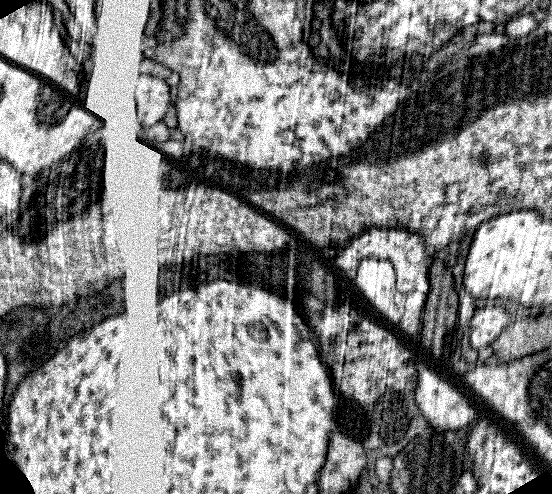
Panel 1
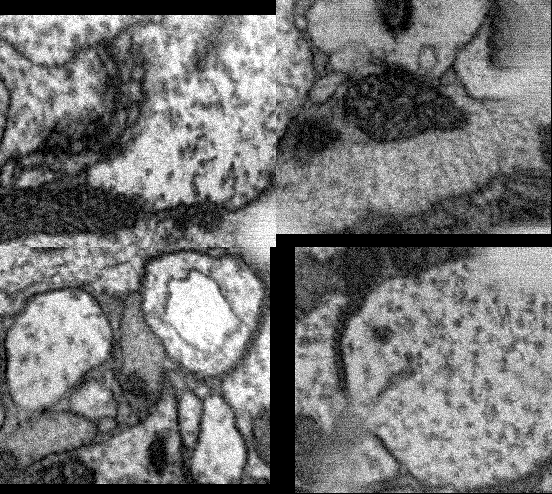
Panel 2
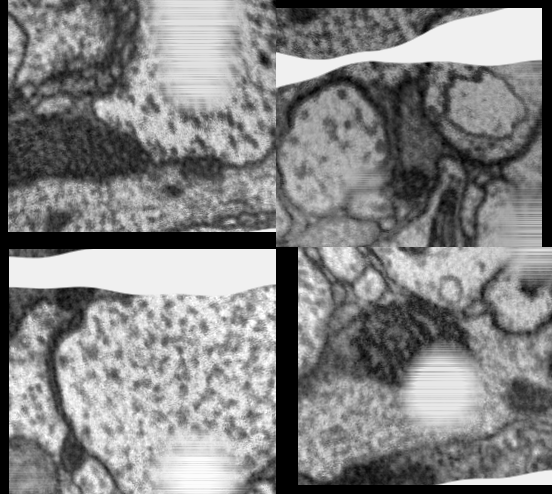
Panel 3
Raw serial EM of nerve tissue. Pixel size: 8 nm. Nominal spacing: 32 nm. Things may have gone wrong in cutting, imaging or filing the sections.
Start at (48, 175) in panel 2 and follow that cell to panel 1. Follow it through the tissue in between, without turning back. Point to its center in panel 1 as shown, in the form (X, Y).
(489, 43)

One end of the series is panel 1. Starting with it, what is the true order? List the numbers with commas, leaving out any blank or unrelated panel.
1, 2, 3

